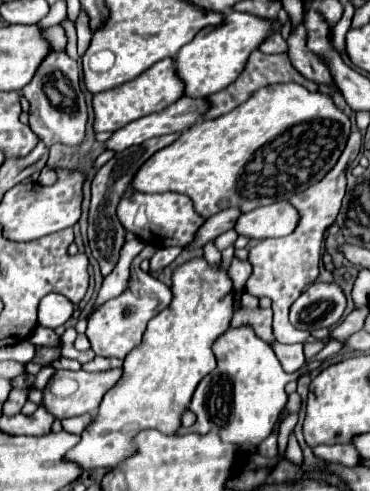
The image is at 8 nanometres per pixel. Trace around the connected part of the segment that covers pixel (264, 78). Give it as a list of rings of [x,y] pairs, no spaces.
[[[256,50],[256,52],[252,52],[252,56],[250,56],[246,68],[242,70],[242,74],[238,76],[238,80],[234,84],[230,84],[228,88],[224,88],[218,94],[208,98],[212,102],[212,108],[208,110],[206,118],[218,118],[222,114],[228,114],[236,106],[246,102],[258,88],[264,88],[264,86],[270,86],[270,84],[284,84],[284,82],[298,82],[298,84],[306,86],[308,90],[318,90],[316,82],[310,82],[308,78],[302,78],[302,74],[298,74],[298,70],[294,70],[294,66],[290,64],[290,58],[286,54],[272,54],[270,56],[270,54],[262,54],[260,50]]]

